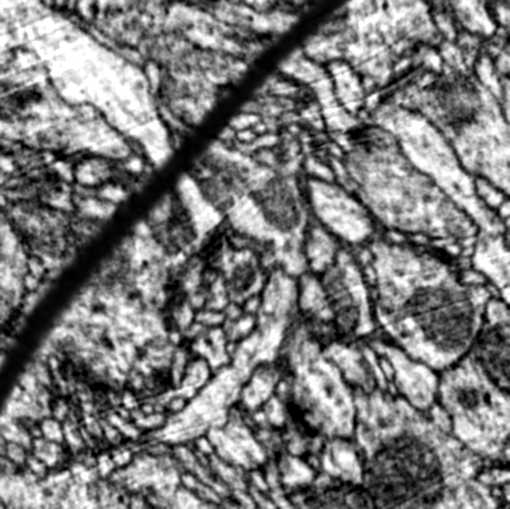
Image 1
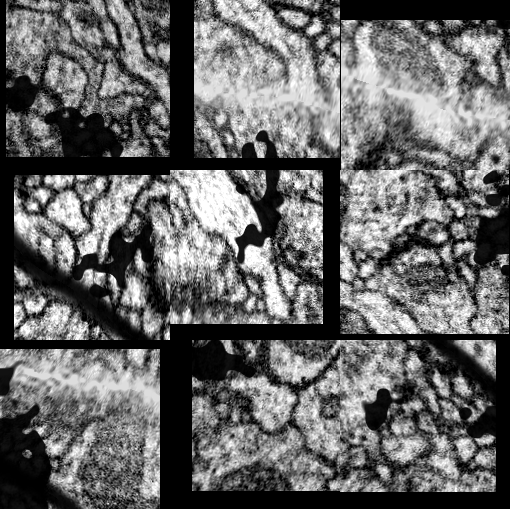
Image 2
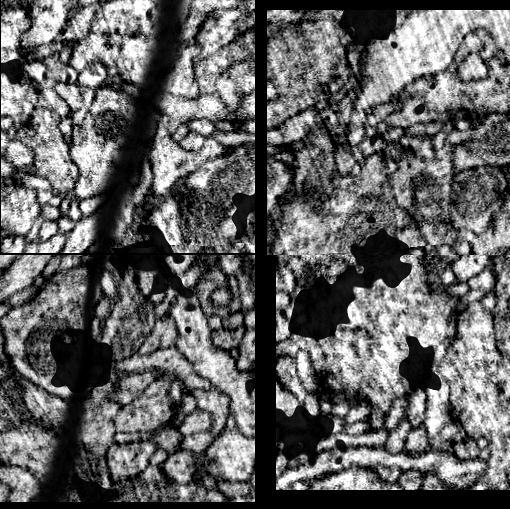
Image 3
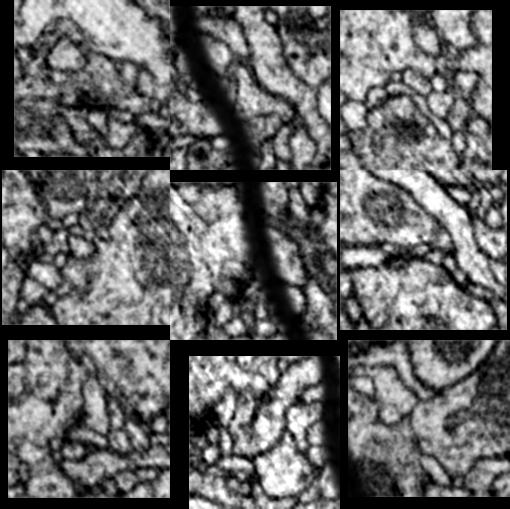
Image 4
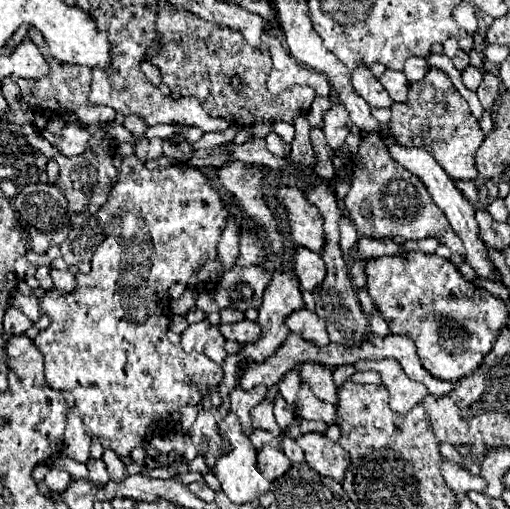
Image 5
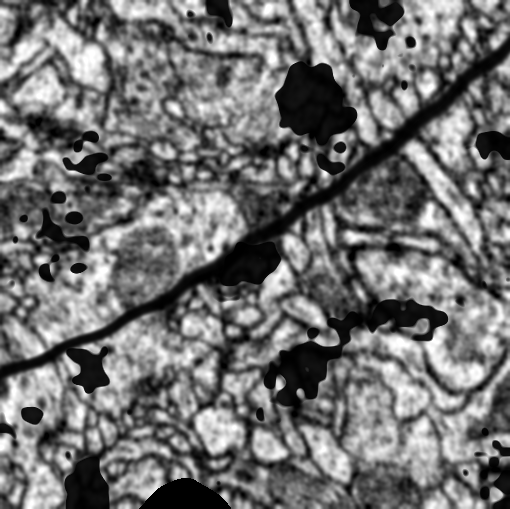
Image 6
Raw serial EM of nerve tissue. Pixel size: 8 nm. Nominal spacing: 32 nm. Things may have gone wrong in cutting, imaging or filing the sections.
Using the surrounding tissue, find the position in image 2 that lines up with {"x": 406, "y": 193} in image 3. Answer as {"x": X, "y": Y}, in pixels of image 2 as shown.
{"x": 99, "y": 404}

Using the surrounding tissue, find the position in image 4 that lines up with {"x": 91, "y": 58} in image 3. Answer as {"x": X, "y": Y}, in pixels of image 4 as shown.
{"x": 413, "y": 63}

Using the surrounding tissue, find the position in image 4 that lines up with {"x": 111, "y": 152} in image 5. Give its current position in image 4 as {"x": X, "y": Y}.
{"x": 154, "y": 143}

